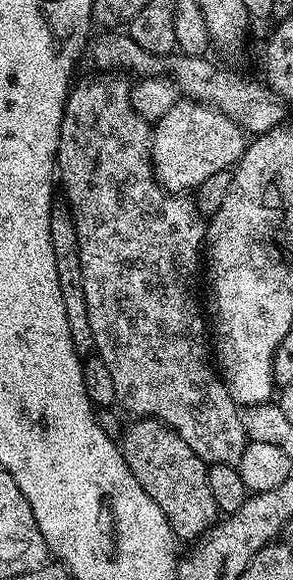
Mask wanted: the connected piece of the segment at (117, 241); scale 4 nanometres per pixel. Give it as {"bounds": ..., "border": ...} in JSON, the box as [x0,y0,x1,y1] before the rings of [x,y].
{"bounds":[56,75,248,466],"border":[[[98,75],[95,81],[82,81],[71,88],[66,97],[64,115],[60,123],[60,143],[56,158],[56,177],[60,182],[60,193],[66,196],[65,204],[78,228],[80,243],[80,271],[84,275],[84,299],[88,303],[88,323],[92,323],[96,355],[104,361],[112,375],[117,404],[123,405],[138,419],[153,419],[174,430],[196,451],[201,461],[210,465],[237,466],[248,444],[243,418],[239,406],[234,404],[226,390],[221,376],[212,360],[212,345],[208,340],[208,321],[202,318],[202,309],[198,306],[198,293],[194,290],[194,276],[200,273],[200,246],[206,239],[207,218],[200,212],[197,204],[189,196],[170,193],[158,182],[154,175],[154,164],[150,161],[151,122],[145,121],[132,107],[130,98],[131,82],[121,81],[118,75]]]}

